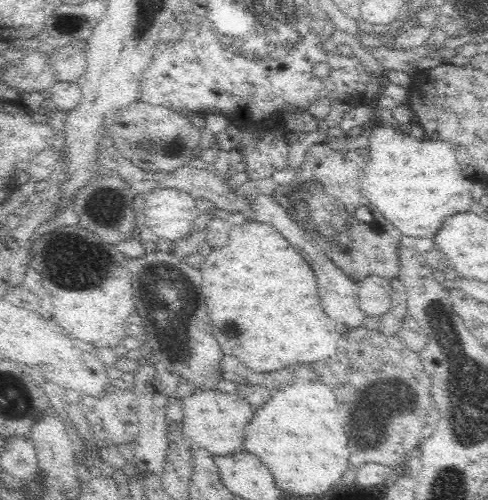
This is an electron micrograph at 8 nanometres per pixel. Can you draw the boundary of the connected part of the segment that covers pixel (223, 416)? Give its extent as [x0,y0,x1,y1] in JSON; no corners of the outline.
[181,389,256,456]

